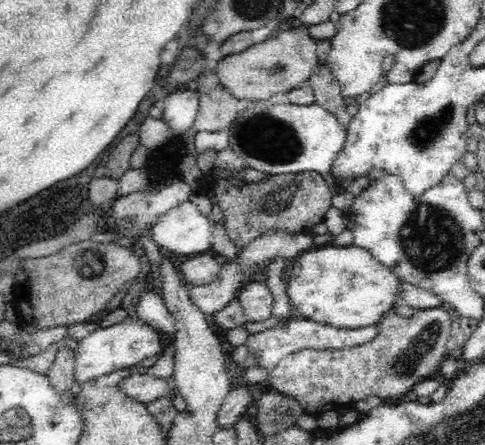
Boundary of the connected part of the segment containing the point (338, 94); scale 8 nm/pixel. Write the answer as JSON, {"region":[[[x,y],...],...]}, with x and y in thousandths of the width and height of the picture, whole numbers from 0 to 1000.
{"region":[[[660,139],[639,180],[631,180],[631,189],[647,202],[647,229],[660,238],[660,243],[672,243],[676,252],[689,252],[689,261],[697,265],[697,274],[713,288],[722,283],[726,274],[726,261],[718,261],[713,243],[718,234],[709,229],[709,211],[705,211],[705,193],[701,184],[685,171],[685,157]]]}

